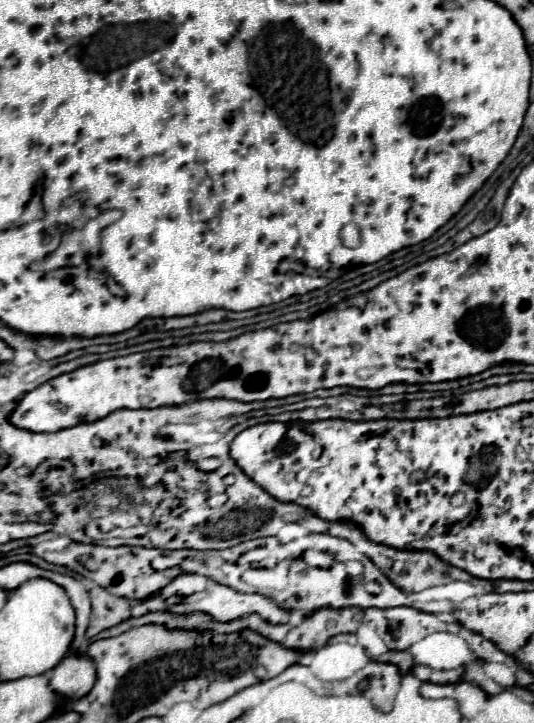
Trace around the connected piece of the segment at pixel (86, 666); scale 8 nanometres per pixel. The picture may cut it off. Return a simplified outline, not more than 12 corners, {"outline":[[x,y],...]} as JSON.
{"outline":[[68,654],[54,670],[54,692],[78,700],[96,682],[94,660]]}

